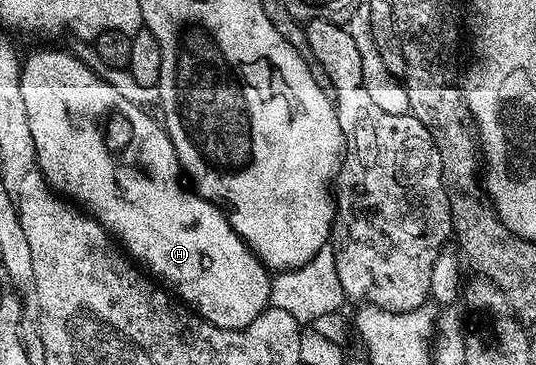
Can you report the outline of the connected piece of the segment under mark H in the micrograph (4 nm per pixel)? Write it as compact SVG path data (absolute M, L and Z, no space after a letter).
M35 50L28 58L24 57L22 59L21 65L20 90L22 99L25 100L29 131L32 132L33 144L36 148L37 169L43 175L44 180L51 185L52 190L82 208L92 218L96 218L107 229L108 234L119 243L120 247L136 263L142 264L156 279L166 283L190 309L194 310L200 318L204 318L209 324L213 324L217 328L244 330L261 311L267 309L270 303L272 275L267 267L263 265L263 261L247 247L246 242L243 242L241 236L231 227L226 214L209 200L205 200L195 193L194 189L185 185L184 179L181 177L177 152L173 148L170 136L167 135L166 129L156 119L155 123L146 114L148 111L142 105L132 102L130 97L126 93L122 94L113 83L98 78L77 55L66 54L63 50Z

